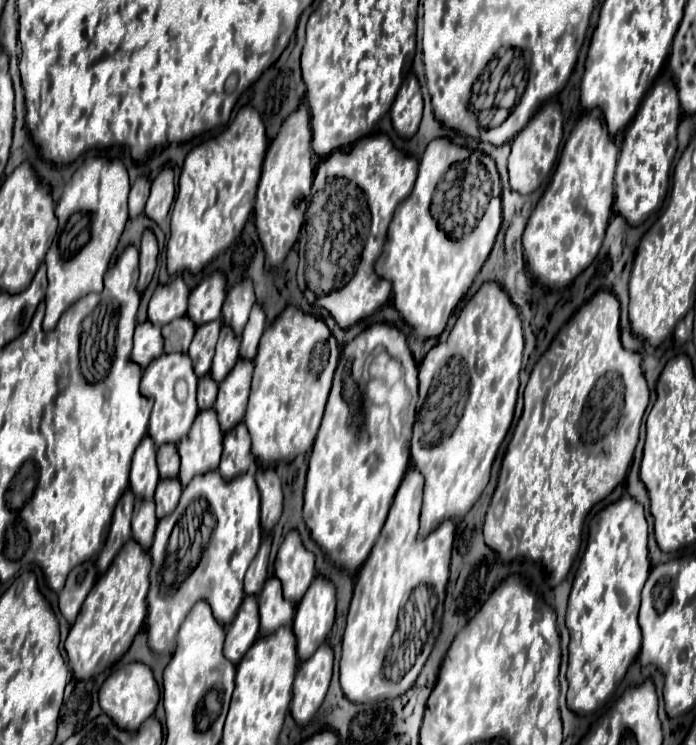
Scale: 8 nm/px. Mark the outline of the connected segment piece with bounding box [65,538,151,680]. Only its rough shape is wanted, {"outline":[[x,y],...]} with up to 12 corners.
{"outline":[[133,538],[87,594],[65,650],[91,678],[147,614],[151,556]]}

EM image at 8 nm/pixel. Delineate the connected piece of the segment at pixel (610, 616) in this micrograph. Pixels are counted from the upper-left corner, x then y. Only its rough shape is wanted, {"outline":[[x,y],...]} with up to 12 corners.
{"outline":[[643,506],[589,520],[567,606],[567,706],[589,714],[641,650]]}

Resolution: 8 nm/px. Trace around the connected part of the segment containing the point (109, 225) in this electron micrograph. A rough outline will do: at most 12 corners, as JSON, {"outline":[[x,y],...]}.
{"outline":[[85,158],[55,208],[43,318],[103,290],[129,218],[121,160]]}

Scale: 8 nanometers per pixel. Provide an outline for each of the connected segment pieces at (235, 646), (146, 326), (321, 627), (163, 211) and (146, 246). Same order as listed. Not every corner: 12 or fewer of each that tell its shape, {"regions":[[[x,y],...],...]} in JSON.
{"regions":[[[257,596],[227,624],[225,656],[237,664],[259,636]],[[149,320],[137,324],[131,358],[145,368],[163,354],[163,334]],[[317,576],[293,620],[299,660],[335,622],[335,586]],[[173,170],[151,182],[145,214],[161,224],[173,204]],[[151,230],[141,238],[139,286],[143,292],[157,266],[157,240]]]}

